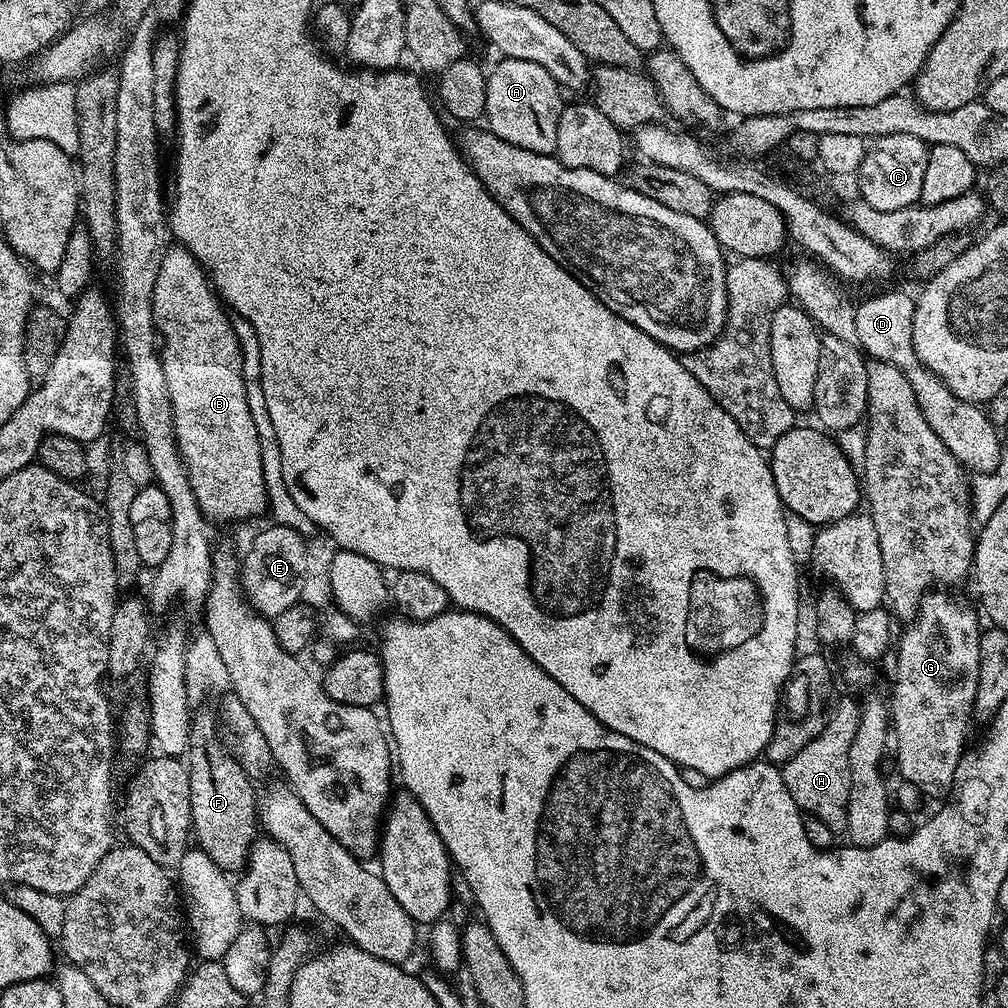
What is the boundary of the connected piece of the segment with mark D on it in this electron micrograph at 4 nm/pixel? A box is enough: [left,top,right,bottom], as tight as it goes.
[855,292,1004,475]

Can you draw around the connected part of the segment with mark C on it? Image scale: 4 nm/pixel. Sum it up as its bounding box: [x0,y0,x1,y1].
[854,134,929,210]

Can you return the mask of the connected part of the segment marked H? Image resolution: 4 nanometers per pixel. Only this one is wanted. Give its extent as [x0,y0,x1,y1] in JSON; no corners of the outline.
[782,696,861,834]

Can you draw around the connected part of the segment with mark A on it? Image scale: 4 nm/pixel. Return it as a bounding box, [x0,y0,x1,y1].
[483,58,562,156]

